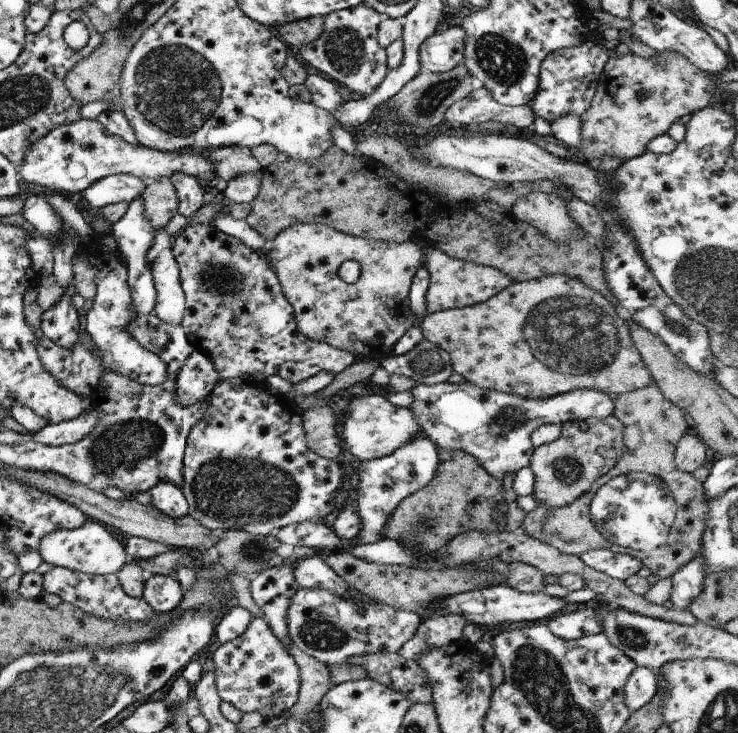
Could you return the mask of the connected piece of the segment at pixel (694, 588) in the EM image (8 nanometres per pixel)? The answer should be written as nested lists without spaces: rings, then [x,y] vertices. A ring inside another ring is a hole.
[[[698,554],[671,576],[672,588],[669,600],[674,609],[686,609],[699,596],[706,575],[705,566],[704,557]]]

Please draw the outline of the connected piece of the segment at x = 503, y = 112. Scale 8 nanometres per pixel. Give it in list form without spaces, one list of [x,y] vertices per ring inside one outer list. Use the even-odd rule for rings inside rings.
[[[482,87],[452,104],[446,111],[445,124],[463,129],[492,120],[527,131],[532,128],[534,118],[530,105],[503,105],[486,87]]]

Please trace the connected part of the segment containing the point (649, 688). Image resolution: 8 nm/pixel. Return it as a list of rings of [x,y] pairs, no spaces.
[[[636,667],[624,687],[625,705],[630,712],[647,705],[657,693],[659,671],[646,667]]]

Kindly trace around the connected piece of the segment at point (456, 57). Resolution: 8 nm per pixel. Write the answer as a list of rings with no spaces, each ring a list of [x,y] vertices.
[[[458,18],[449,28],[431,34],[419,48],[421,70],[443,73],[463,62],[466,31]]]

